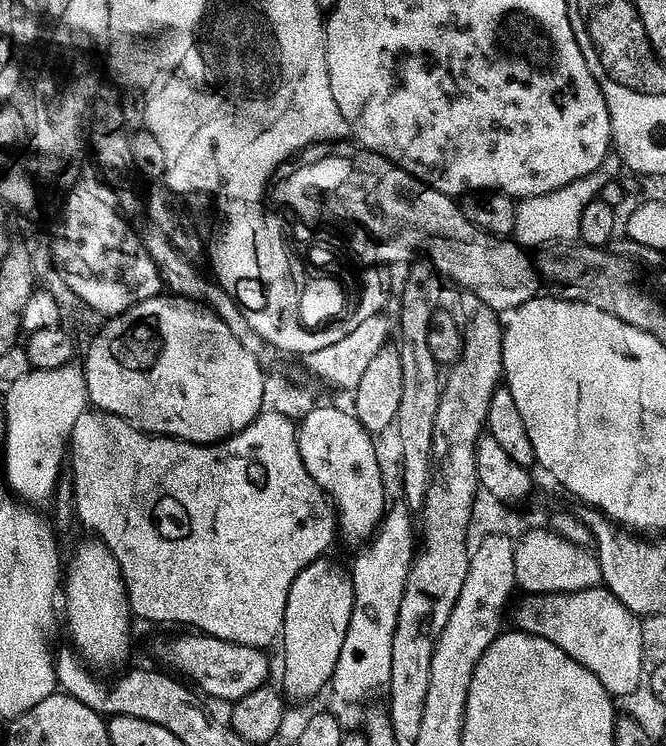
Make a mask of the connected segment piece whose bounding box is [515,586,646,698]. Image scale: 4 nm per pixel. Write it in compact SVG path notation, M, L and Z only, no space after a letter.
M604 586L585 592L560 595L529 595L516 612L515 627L528 636L554 642L558 650L570 654L613 698L625 698L646 680L644 670L644 625L641 617L627 609Z

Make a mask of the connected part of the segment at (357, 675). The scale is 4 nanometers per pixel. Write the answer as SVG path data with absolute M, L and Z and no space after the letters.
M404 502L395 504L387 509L380 531L361 551L365 552L357 558L356 565L350 568L356 595L353 618L330 683L330 691L348 704L366 699L379 688L381 691L392 677L394 630L398 626L398 614L402 610L412 561L418 551L418 534L412 530L414 513Z

